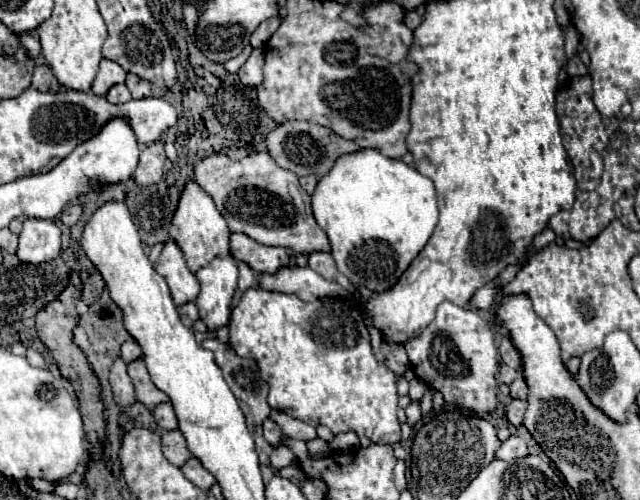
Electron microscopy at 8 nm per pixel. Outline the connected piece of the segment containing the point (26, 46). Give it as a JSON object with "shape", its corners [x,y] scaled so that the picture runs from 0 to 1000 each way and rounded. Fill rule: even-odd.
{"shape":[[[44,66],[28,70],[28,78],[31,78],[34,98],[38,98],[50,118],[63,122],[63,86],[59,86],[59,78],[56,78],[53,70],[44,70]]]}

